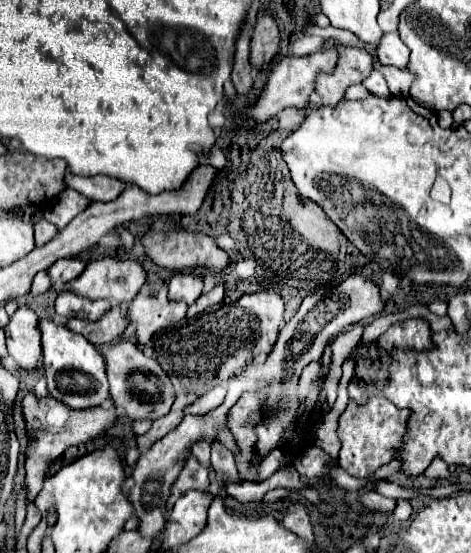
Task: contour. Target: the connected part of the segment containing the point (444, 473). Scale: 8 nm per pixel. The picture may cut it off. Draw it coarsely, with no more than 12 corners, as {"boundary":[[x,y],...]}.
{"boundary":[[438,457],[431,462],[424,475],[451,481],[448,465]]}

